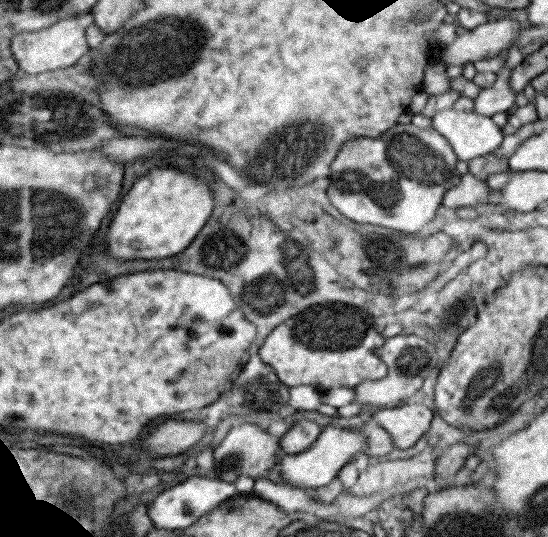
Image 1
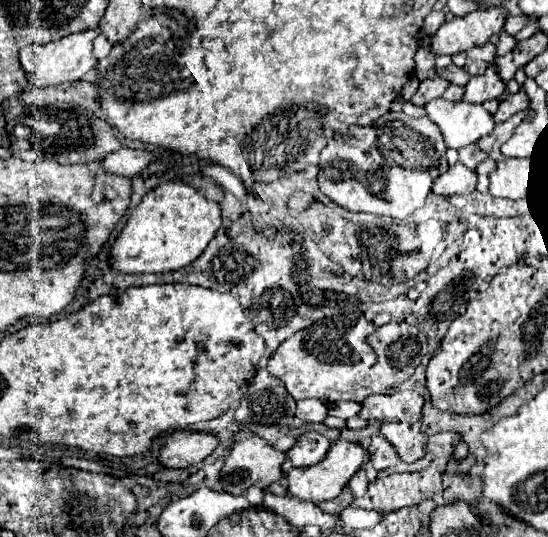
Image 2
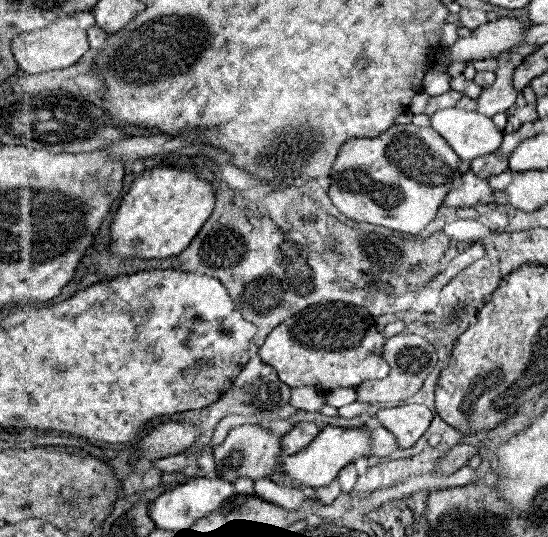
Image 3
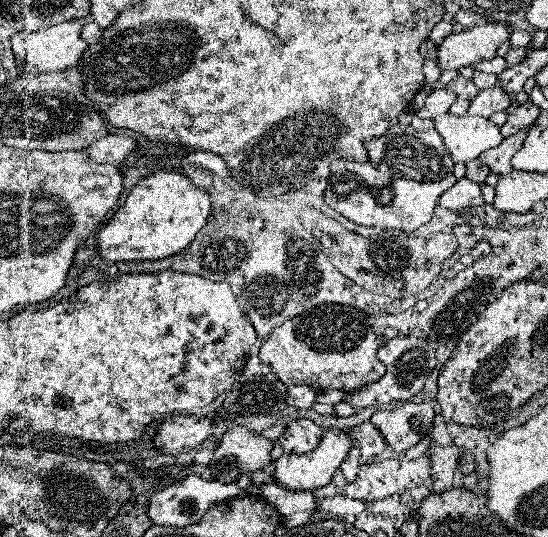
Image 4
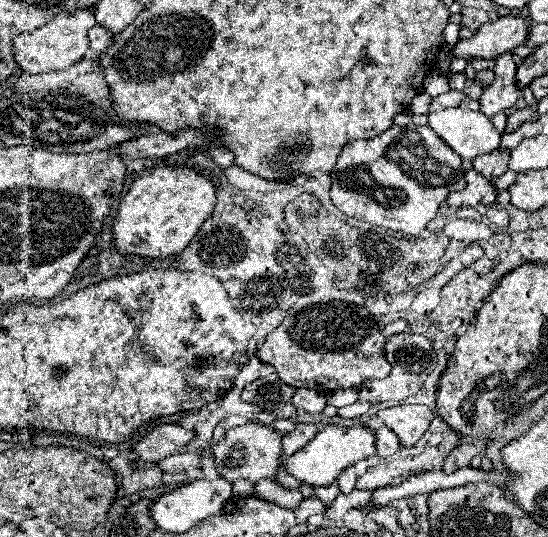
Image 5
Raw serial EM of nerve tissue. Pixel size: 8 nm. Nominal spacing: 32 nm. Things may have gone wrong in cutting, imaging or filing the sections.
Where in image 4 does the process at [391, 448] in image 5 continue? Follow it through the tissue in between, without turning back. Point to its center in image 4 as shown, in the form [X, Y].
[371, 442]

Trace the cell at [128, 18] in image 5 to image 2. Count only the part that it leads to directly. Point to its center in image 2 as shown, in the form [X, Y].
[126, 11]

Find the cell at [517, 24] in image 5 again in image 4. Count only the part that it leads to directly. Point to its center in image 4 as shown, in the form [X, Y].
[457, 52]

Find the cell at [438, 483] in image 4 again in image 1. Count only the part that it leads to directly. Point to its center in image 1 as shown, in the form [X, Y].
[451, 461]

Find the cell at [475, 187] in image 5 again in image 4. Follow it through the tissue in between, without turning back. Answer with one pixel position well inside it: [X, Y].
[466, 193]

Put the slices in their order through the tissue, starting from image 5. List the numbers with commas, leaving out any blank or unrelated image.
5, 3, 1, 2, 4

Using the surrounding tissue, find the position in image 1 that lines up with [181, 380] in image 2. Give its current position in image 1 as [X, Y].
[172, 367]

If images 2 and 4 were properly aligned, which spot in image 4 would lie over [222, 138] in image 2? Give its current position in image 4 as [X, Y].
[213, 125]

